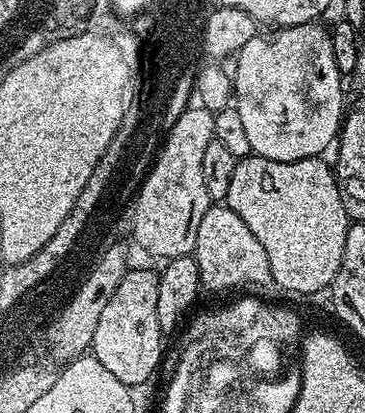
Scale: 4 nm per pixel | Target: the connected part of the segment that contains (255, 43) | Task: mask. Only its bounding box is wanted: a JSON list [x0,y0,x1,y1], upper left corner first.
[231,22,345,160]

